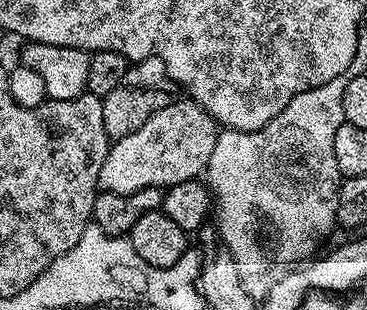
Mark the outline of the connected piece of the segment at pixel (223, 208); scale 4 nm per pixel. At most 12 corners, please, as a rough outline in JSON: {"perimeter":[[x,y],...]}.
{"perimeter":[[349,75],[257,131],[205,178],[240,267],[308,259],[336,227]]}

